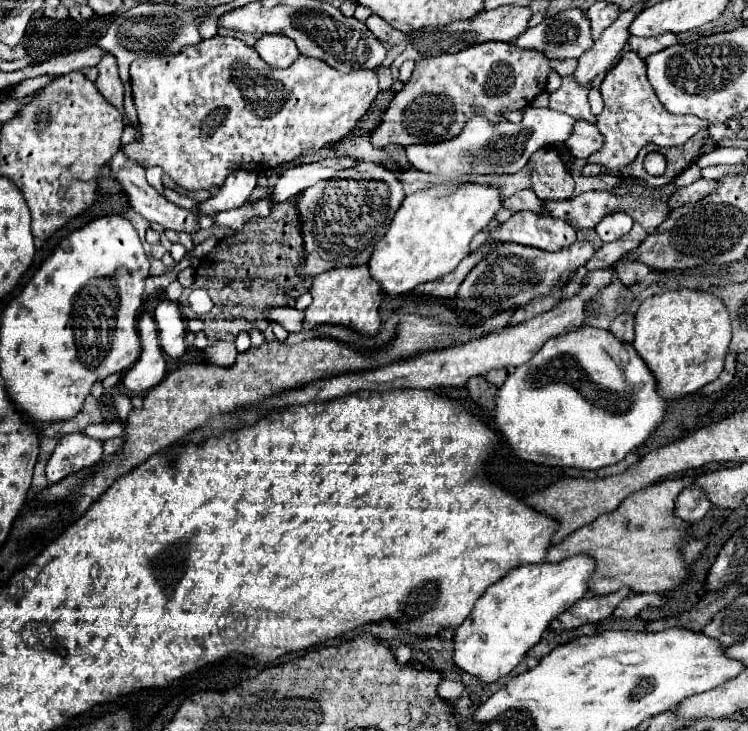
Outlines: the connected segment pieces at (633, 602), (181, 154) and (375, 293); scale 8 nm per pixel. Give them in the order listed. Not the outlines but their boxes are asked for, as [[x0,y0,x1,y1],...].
[[614,594,664,618],[122,36,378,190],[304,264,380,334]]

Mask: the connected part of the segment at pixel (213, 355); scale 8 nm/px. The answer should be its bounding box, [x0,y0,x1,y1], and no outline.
[206,340,236,366]

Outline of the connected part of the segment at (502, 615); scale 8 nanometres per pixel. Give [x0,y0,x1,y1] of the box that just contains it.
[454,554,596,682]

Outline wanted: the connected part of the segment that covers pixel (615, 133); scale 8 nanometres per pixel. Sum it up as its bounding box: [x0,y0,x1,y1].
[588,52,708,172]

